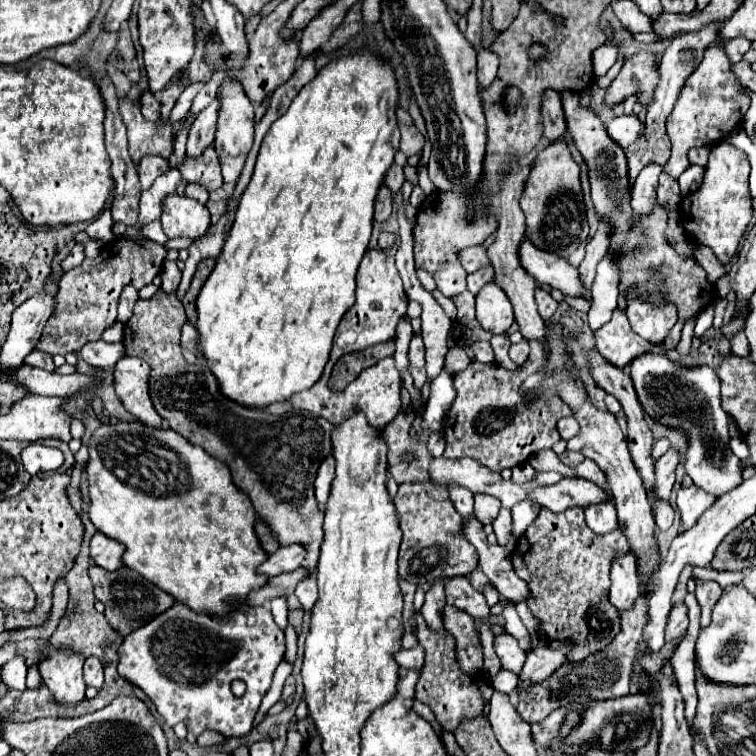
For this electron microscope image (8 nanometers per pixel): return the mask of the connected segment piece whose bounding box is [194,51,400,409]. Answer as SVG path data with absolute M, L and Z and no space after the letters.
M370 51L354 53L350 57L340 57L326 65L308 85L302 87L302 91L294 97L290 109L272 123L270 131L266 133L254 175L250 179L248 189L244 191L234 223L230 227L228 239L216 259L216 265L202 285L198 297L196 297L196 331L198 331L198 351L206 359L210 371L218 379L218 387L222 389L224 397L230 397L238 401L242 407L250 409L264 409L270 403L276 401L288 401L294 393L300 393L304 389L310 389L322 375L322 369L330 357L332 339L336 333L336 327L342 319L342 315L354 305L354 289L356 289L356 271L358 265L366 253L366 247L370 243L370 231L372 231L372 215L374 215L374 199L382 185L382 177L388 171L388 167L394 161L394 153L398 151L400 143L400 131L394 117L394 111L398 107L398 87L394 79L394 69L388 61L376 57Z

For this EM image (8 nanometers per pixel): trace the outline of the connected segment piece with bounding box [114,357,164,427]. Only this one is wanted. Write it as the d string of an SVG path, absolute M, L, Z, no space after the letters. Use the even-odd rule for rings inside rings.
M122 357L114 367L114 387L122 405L146 425L162 425L162 417L154 411L148 395L150 365L136 357Z

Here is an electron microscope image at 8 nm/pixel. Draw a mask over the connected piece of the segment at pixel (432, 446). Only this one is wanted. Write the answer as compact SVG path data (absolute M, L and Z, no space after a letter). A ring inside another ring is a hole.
M432 433L430 435L430 439L428 439L428 451L430 451L432 457L440 457L442 451L444 451L444 445L446 445L446 441L444 441L442 433Z

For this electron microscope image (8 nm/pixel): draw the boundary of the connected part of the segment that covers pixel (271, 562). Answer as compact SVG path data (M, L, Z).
M290 545L290 547L280 547L274 555L270 555L256 571L266 577L290 573L300 567L304 559L304 547L302 545Z

